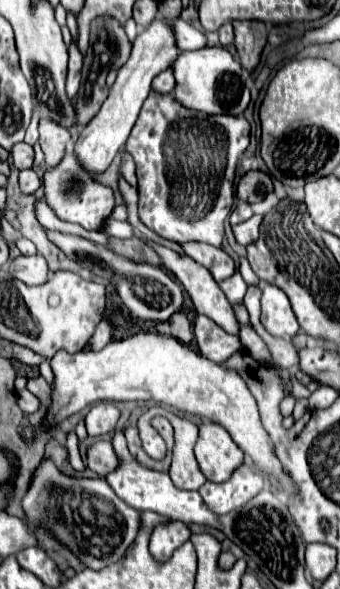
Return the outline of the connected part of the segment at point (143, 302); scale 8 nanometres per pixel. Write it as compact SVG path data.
M46 230L46 234L60 250L64 250L64 254L68 258L72 258L80 266L92 270L98 276L110 278L112 284L116 284L116 288L118 288L122 304L130 310L130 316L140 318L140 320L166 322L174 312L178 312L182 308L182 302L184 302L182 290L162 268L150 266L150 264L134 264L122 256L116 256L114 252L106 250L104 246L96 246L78 236L66 236L66 234L52 232L52 230Z

